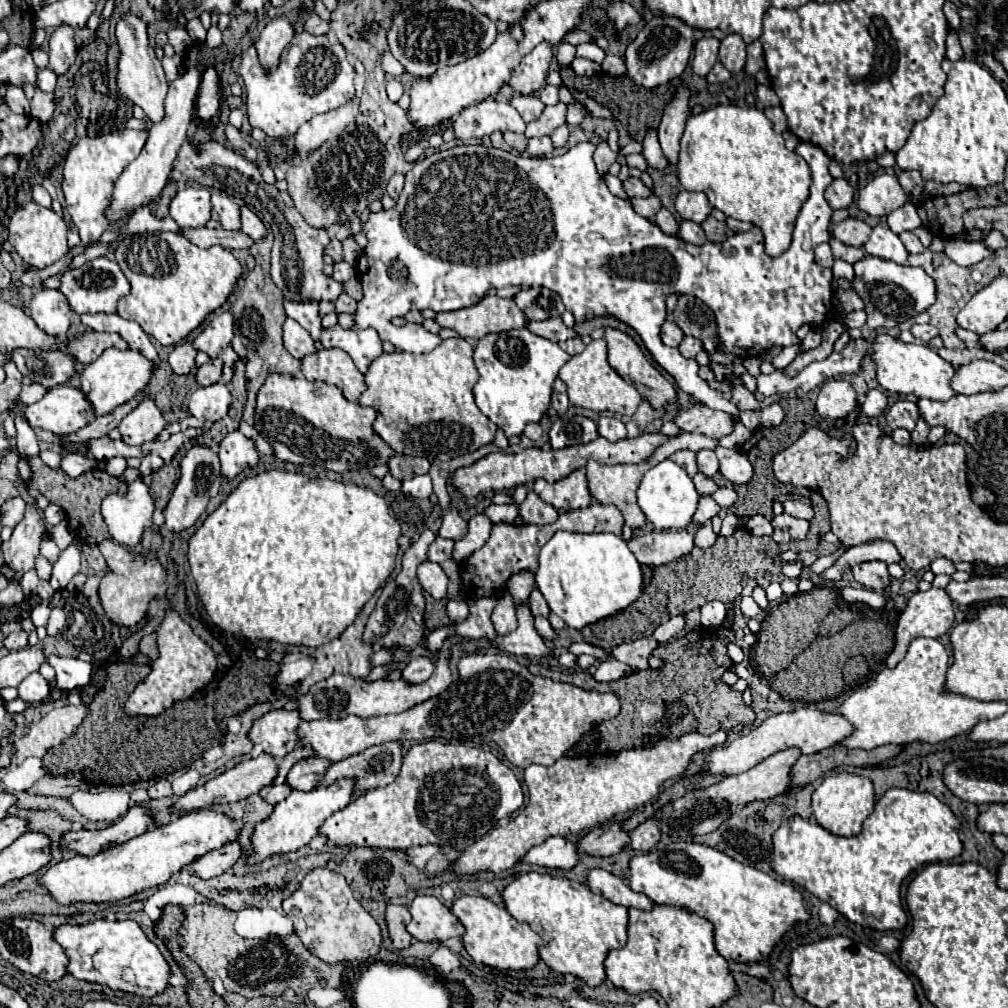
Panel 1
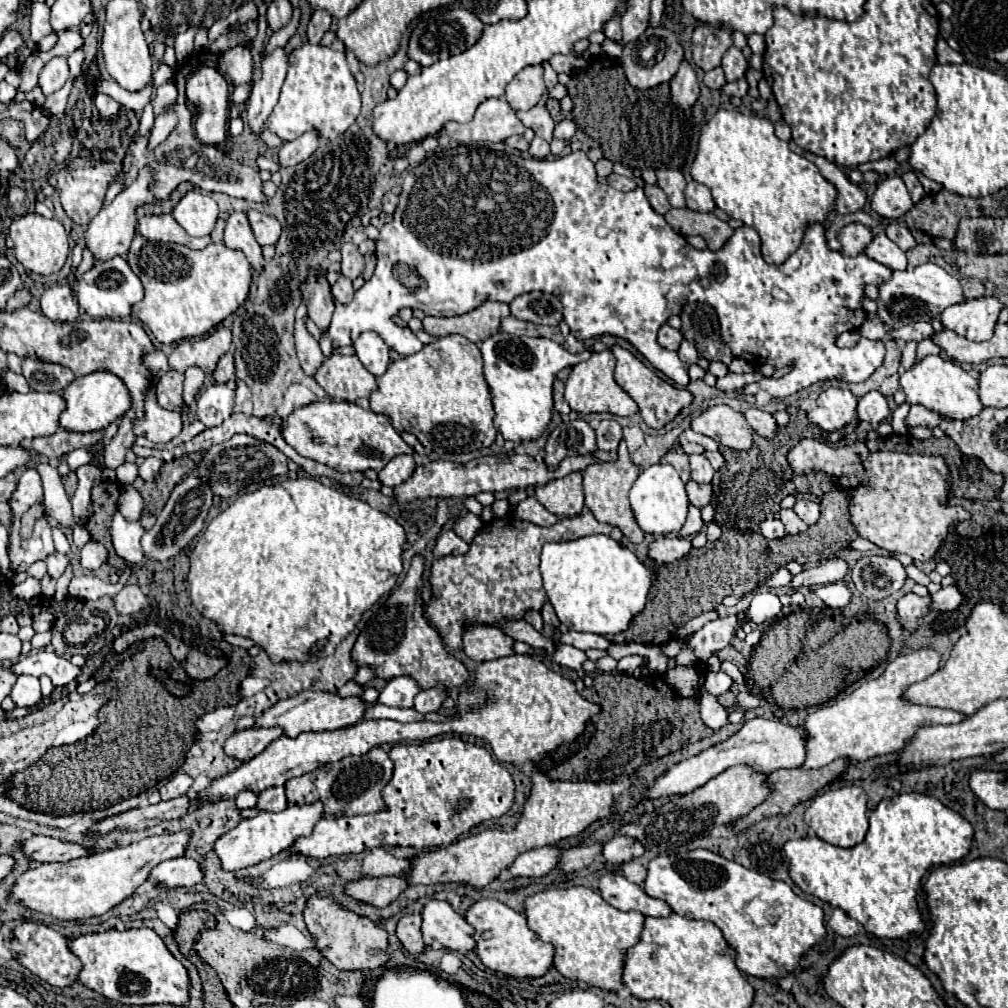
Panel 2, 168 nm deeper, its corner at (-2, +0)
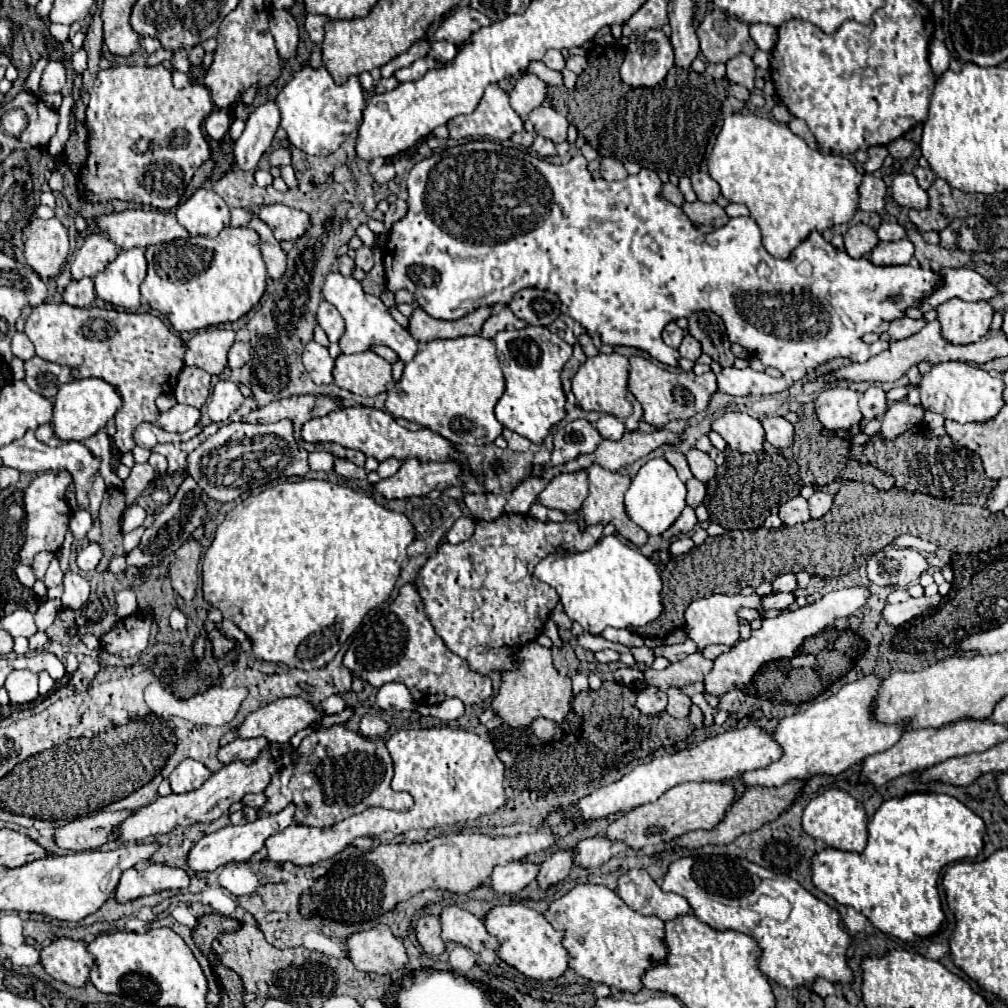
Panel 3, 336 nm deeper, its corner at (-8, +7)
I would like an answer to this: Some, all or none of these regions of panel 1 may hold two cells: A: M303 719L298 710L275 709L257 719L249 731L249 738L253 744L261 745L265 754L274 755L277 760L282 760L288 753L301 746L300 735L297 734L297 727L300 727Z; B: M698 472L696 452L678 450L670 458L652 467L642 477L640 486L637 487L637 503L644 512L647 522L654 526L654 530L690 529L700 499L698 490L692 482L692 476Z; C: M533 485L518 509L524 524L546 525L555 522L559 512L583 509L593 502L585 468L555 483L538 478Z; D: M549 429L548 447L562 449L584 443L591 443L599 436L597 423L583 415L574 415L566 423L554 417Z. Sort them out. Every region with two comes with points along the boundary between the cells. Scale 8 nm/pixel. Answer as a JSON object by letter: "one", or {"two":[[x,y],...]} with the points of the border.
{"A":"one","B":{"two":[[669,459],[679,464],[691,477]]},"C":{"two":[[533,489],[546,502],[558,512]]},"D":"one"}

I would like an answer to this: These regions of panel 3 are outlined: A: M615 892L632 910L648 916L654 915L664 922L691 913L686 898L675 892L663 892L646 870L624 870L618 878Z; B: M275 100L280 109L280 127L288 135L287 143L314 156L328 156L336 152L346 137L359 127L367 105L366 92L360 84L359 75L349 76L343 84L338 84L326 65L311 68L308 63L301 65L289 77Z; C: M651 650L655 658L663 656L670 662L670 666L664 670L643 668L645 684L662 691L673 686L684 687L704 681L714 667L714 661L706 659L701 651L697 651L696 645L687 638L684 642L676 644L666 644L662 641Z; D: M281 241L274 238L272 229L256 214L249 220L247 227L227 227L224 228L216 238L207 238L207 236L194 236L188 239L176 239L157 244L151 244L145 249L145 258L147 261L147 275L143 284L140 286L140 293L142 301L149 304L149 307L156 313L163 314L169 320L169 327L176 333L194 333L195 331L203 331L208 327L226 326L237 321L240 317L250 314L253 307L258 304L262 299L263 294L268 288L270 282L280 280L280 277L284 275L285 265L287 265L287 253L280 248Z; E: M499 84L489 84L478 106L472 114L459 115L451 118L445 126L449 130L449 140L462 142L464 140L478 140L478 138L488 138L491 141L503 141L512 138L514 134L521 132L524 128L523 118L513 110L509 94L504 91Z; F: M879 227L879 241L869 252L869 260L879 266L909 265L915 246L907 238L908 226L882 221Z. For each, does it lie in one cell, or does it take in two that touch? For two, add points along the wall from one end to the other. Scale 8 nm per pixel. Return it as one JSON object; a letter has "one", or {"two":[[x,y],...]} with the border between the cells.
{"A":"one","B":"one","C":{"two":[[697,651],[693,651],[684,659],[670,663]]},"D":{"two":[[246,227],[249,227],[258,237],[258,247],[268,280]]},"E":"one","F":{"two":[[906,238],[894,241],[879,241]]}}

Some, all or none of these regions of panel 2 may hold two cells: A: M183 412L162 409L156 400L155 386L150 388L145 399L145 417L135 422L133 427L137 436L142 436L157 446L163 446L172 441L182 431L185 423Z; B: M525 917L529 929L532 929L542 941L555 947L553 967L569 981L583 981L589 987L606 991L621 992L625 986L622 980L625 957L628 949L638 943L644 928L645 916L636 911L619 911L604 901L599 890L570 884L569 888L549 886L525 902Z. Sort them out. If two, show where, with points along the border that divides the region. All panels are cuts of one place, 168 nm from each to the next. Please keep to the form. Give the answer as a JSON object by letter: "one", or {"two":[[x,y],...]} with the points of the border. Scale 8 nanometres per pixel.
{"A":"one","B":"one"}

